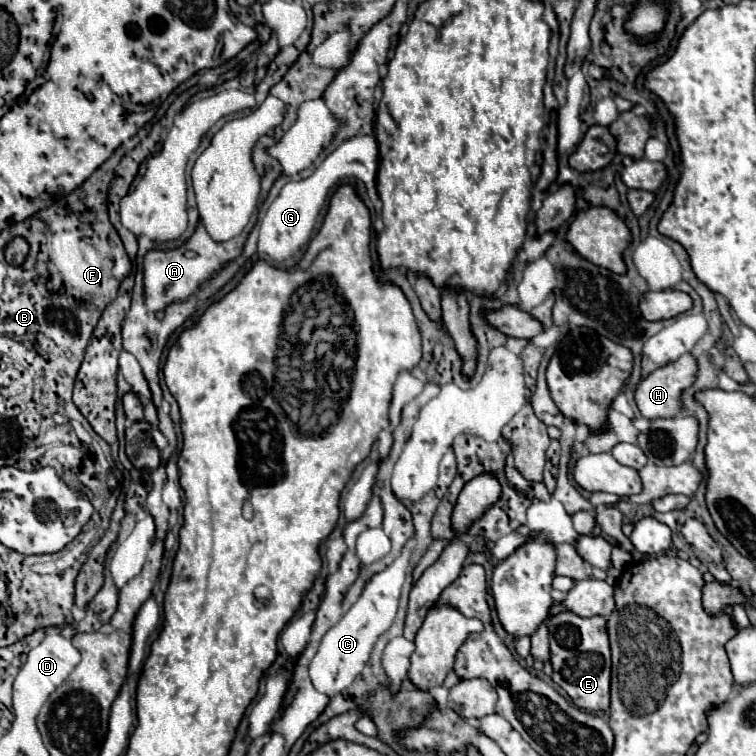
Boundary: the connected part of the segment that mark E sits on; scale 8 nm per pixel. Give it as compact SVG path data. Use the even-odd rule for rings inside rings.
M563 611L559 615L551 615L547 621L549 641L551 641L551 679L571 697L571 701L591 713L609 711L611 695L611 651L609 651L609 635L605 617L579 617L575 613Z

